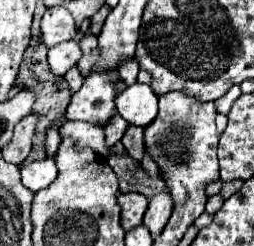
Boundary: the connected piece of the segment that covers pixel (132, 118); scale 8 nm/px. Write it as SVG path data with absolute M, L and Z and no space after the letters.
M131 84L115 96L117 112L135 126L147 126L157 116L157 96L149 84Z

